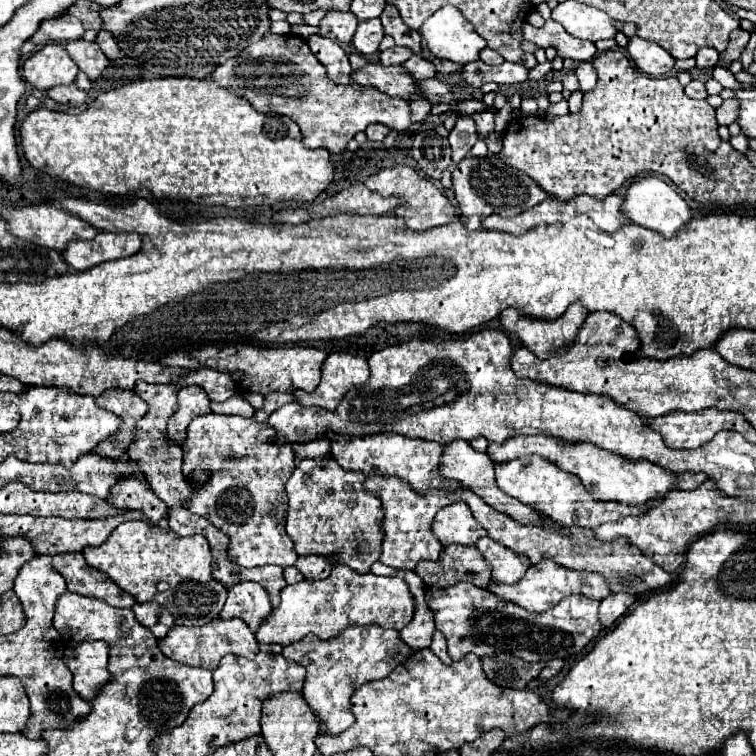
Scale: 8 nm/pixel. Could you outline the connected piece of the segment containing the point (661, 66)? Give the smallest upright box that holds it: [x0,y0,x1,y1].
[626,36,674,76]

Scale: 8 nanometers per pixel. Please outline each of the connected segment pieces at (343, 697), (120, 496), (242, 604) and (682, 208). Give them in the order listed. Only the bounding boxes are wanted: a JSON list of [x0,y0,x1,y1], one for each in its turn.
[[282,626,418,734],[106,474,168,524],[220,582,272,632],[622,176,692,238]]

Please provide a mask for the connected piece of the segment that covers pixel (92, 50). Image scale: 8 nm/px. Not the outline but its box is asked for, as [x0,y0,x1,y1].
[66,40,110,80]

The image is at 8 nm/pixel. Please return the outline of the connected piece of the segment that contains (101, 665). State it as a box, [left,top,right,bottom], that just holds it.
[64,642,110,700]

